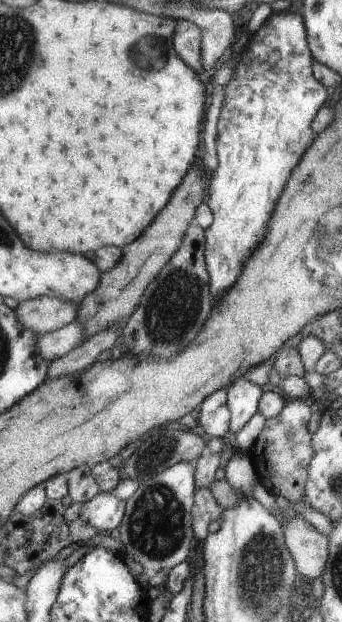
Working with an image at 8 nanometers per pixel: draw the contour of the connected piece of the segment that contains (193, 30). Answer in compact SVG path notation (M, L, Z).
M178 16L174 18L174 29L171 39L176 55L196 74L202 72L200 61L201 35L198 26Z

